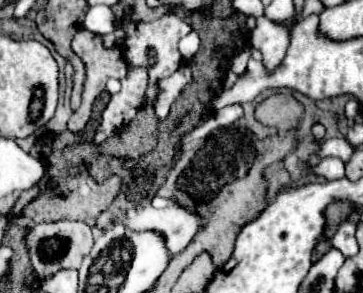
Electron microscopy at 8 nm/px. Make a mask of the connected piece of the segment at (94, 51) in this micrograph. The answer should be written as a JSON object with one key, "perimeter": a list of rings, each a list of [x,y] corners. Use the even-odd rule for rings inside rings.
{"perimeter":[[[82,28],[82,30],[74,36],[74,40],[72,40],[72,50],[86,62],[86,82],[84,82],[82,104],[80,104],[80,108],[72,114],[72,118],[70,118],[70,122],[68,122],[68,130],[74,132],[74,134],[78,134],[78,132],[82,132],[84,126],[88,124],[94,101],[104,92],[106,80],[108,80],[108,78],[124,78],[124,76],[128,74],[128,64],[126,64],[126,58],[116,50],[116,46],[106,48],[102,36],[94,34],[94,32],[86,30],[86,28]]]}

